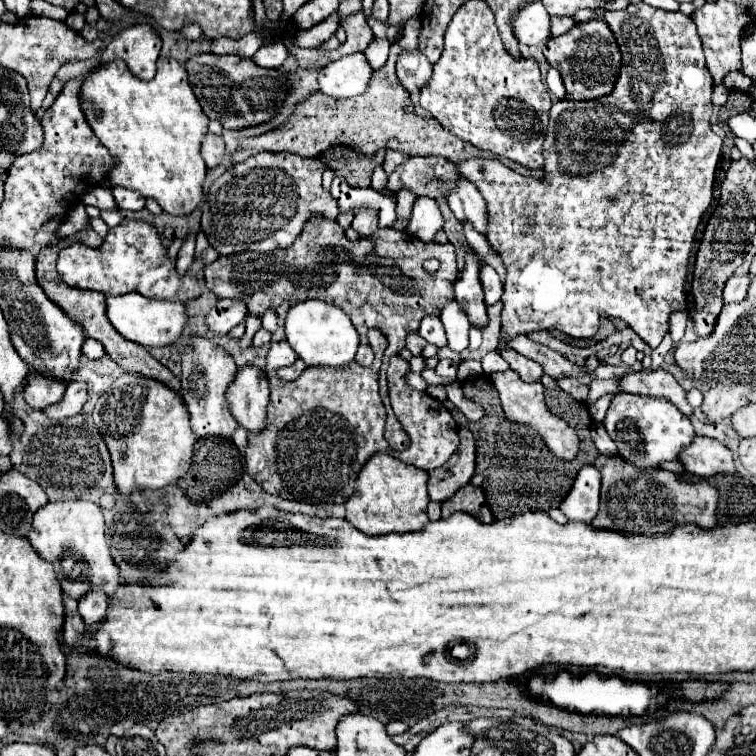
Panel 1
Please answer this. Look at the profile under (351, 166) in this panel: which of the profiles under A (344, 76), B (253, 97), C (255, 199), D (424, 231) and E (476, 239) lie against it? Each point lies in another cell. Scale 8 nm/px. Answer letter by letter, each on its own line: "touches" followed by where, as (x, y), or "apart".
A: apart
B: apart
C: touches (321, 161)
D: apart
E: apart

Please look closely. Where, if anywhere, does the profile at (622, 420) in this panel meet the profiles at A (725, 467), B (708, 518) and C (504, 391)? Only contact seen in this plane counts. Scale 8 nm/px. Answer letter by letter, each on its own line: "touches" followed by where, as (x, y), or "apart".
A: touches (686, 446)
B: touches (636, 465)
C: apart

